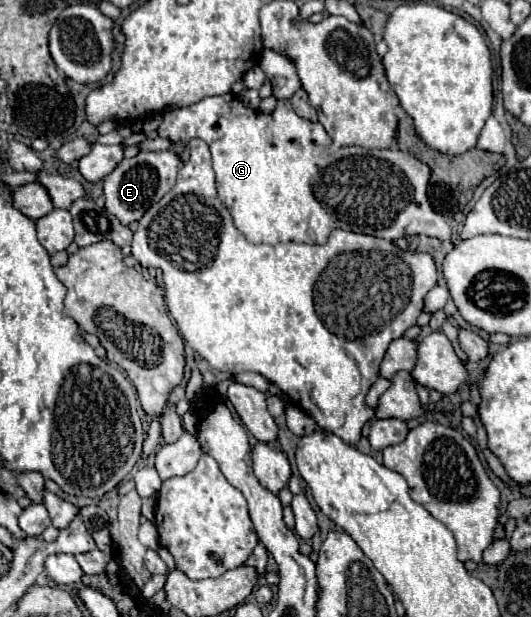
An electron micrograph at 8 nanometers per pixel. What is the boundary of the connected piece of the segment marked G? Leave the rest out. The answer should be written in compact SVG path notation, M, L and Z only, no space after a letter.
M224 94L224 96L210 96L210 98L202 98L196 104L190 104L186 108L178 108L174 112L164 114L162 124L158 126L158 134L170 138L172 142L178 140L192 140L192 138L202 138L212 152L212 164L214 164L214 172L216 172L216 190L220 200L226 204L226 208L230 210L232 218L234 218L234 226L240 230L240 234L244 234L250 242L254 244L280 244L280 242L306 242L306 244L326 244L326 238L330 236L332 230L342 228L342 230L352 230L358 234L370 234L370 236L380 236L386 240L398 240L400 236L406 234L426 234L426 236L434 236L440 240L450 240L450 224L444 220L442 214L434 212L434 208L428 202L428 180L430 180L430 168L416 160L414 156L402 152L402 150L368 150L368 148L360 148L360 146L346 146L342 150L336 152L328 152L330 148L330 136L326 134L324 126L320 122L310 122L306 118L300 118L294 110L290 100L278 100L278 106L274 112L264 114L260 110L252 110L246 108L234 94Z

